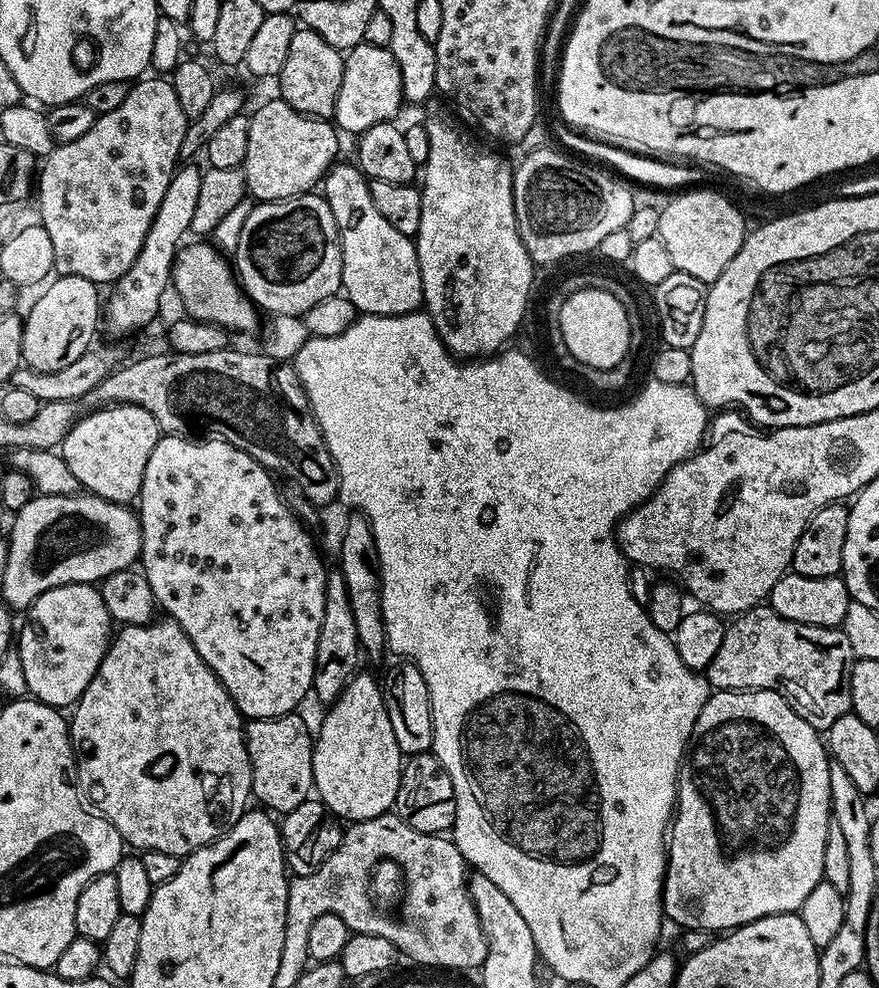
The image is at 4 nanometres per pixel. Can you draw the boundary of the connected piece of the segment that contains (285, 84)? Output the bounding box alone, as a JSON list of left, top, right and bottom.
[278,26,345,121]

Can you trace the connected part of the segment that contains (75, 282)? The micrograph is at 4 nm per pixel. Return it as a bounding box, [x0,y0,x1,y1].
[23,275,102,372]

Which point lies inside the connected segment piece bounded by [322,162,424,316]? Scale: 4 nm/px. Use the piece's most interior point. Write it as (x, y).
(380, 274)

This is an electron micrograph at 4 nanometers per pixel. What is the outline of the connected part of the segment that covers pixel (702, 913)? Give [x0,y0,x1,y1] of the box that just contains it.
[662,690,832,934]

